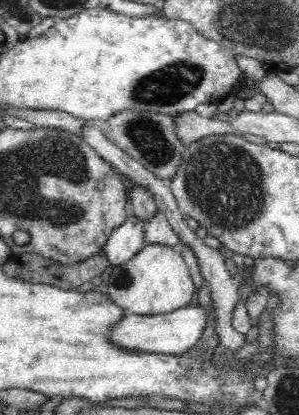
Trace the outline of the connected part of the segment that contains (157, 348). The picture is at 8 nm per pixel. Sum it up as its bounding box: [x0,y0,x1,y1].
[108,303,209,355]

